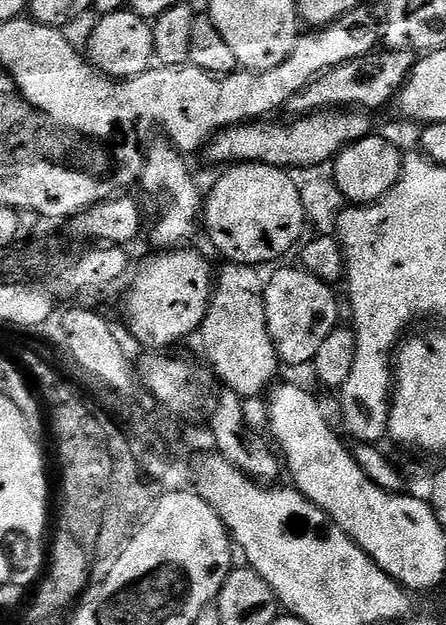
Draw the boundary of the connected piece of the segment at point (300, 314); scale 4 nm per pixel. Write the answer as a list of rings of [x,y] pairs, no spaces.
[[[299,265],[277,266],[264,285],[264,304],[270,337],[276,346],[281,364],[300,367],[311,364],[322,341],[335,331],[340,319],[340,303],[329,284],[318,281],[309,271]]]

